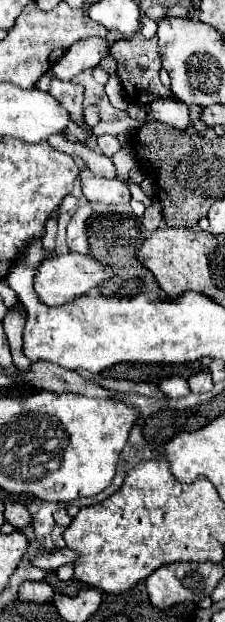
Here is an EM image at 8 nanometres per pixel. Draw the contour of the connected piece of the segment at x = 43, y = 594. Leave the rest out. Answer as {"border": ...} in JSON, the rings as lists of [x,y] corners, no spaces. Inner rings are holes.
{"border":[[[24,581],[16,595],[18,601],[48,603],[52,599],[52,587],[46,581]]]}

